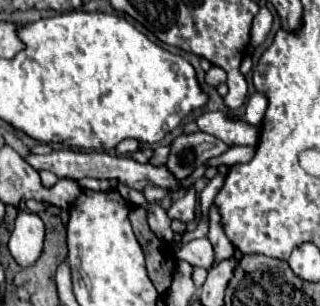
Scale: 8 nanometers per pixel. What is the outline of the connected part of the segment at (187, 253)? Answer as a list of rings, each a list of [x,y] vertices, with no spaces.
[[[198,238],[192,242],[186,242],[178,252],[176,252],[178,260],[186,260],[192,266],[200,266],[200,268],[212,268],[214,266],[214,248],[210,244],[208,238]]]

